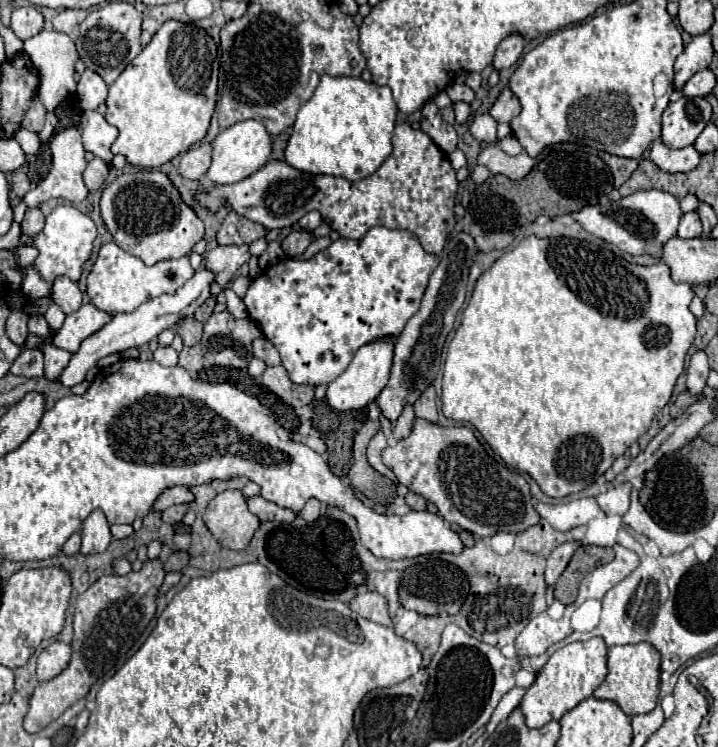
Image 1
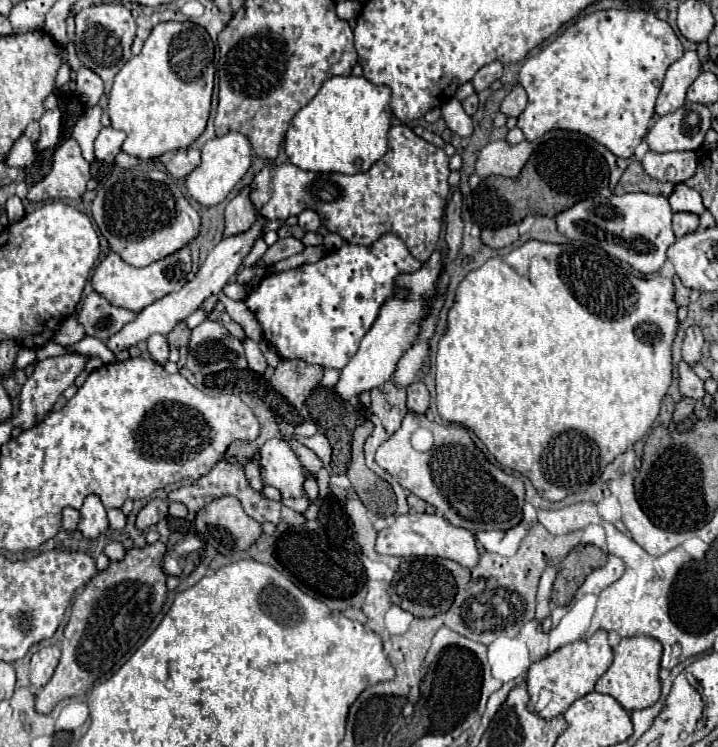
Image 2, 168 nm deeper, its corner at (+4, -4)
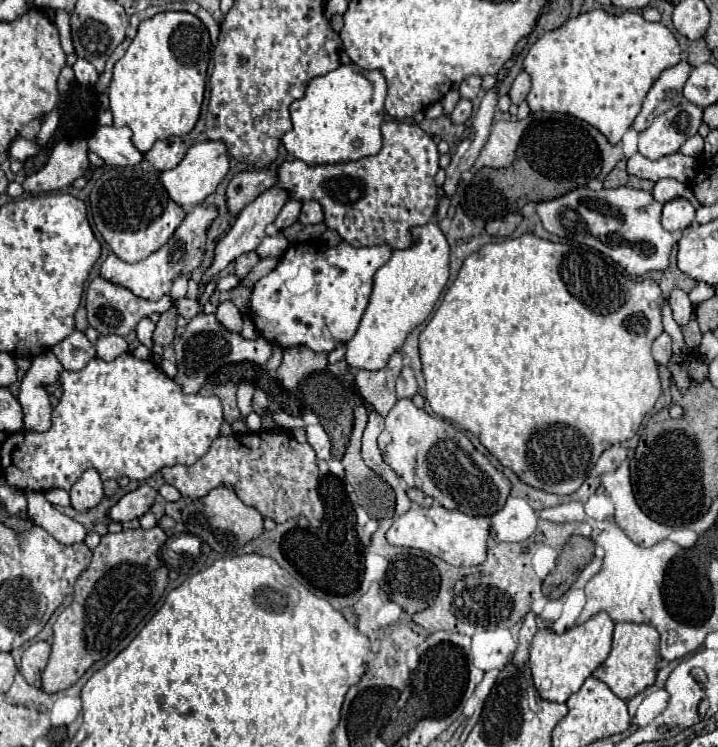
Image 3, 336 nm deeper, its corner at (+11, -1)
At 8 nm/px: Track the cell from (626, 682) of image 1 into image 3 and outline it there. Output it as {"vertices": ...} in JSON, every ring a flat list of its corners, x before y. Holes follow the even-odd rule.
{"vertices":[[619,622,615,624,615,634,613,634,613,646,609,658,593,672,593,676,601,682,605,682,621,700,631,700,645,688,655,684,655,674,657,674,657,644,659,644,659,634,653,626,647,624,629,624,629,622]]}

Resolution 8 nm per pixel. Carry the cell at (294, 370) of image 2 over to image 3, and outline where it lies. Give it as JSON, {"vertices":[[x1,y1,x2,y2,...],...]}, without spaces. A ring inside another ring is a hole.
{"vertices":[[305,346,287,348,287,350,283,350,283,360,281,360,281,366,277,368,277,380,287,390,293,390,305,376,309,376,311,372,323,370,325,366,327,366,325,352,315,354,313,350,309,350]]}

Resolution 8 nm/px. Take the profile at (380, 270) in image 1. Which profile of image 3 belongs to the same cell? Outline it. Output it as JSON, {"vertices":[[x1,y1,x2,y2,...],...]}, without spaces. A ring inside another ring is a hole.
{"vertices":[[347,242,337,244,335,248,329,246,313,246,313,244,295,244,289,246,279,262,279,266,261,278,251,292,249,312,251,320,257,326,259,334,269,340,271,344,279,344,281,348,293,346,307,346,313,352,331,352,341,344,347,344,369,304,369,294,373,288,375,272,387,264,393,250,391,246,367,246,355,248]]}

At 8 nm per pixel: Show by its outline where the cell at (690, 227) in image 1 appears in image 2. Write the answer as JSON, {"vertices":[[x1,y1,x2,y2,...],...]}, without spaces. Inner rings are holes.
{"vertices":[[674,213,672,229,676,237,682,237,686,233,692,233,698,229,698,215,694,213]]}

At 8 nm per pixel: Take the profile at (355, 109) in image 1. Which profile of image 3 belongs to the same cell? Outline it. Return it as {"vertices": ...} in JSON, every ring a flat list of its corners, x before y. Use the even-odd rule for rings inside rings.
{"vertices":[[347,64,339,66,337,70,313,78,307,84,307,90,301,100,295,100,289,110,291,110,291,122,293,130,289,130,283,136,285,150,293,154,297,160,303,160,309,166,321,166,321,164,341,164,341,162,351,162,359,160,365,156,373,156,381,150,381,124,385,116,385,102,387,96,387,84,385,78,379,70,363,70,357,64]]}

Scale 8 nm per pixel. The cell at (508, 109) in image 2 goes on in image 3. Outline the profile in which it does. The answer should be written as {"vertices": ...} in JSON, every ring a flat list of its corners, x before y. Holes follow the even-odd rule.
{"vertices":[[521,72,521,74,515,78,515,82,513,82,511,90,509,90,511,102,513,102,513,104,521,104,521,102,525,100,529,88,531,88,531,80,529,80,529,76,527,76,525,72]]}

